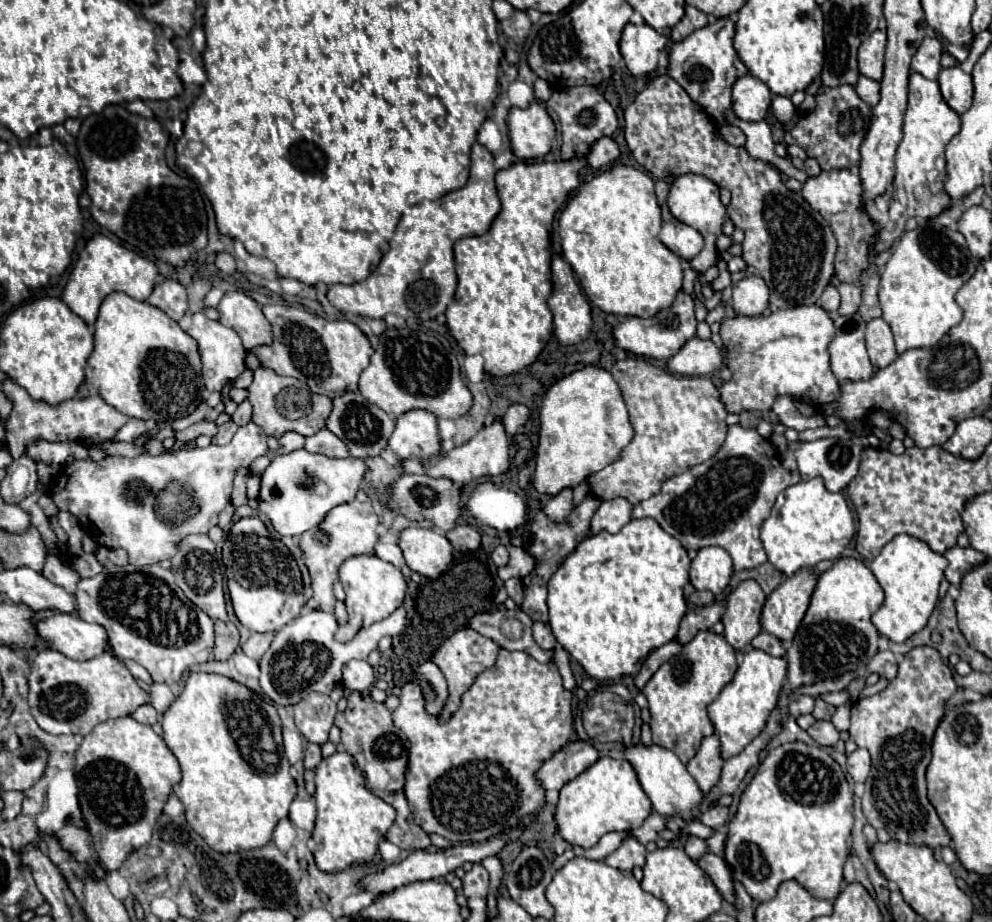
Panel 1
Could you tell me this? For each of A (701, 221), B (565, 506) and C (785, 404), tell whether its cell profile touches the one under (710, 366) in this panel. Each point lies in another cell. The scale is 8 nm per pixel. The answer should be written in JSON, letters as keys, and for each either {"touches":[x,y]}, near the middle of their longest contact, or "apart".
{"A":"apart","B":"apart","C":"apart"}

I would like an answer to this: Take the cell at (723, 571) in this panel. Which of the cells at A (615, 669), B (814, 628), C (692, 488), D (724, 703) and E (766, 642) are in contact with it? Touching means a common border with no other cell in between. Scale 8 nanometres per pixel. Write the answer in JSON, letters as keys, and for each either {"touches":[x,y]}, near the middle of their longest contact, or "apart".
{"A":{"touches":[689,571]},"B":"apart","C":{"touches":[724,550]},"D":"apart","E":"apart"}

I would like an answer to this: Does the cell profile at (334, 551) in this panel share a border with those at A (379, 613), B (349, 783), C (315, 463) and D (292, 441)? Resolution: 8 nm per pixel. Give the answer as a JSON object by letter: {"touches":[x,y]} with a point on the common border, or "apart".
{"A":{"touches":[349,558]},"B":"apart","C":{"touches":[326,515]},"D":"apart"}

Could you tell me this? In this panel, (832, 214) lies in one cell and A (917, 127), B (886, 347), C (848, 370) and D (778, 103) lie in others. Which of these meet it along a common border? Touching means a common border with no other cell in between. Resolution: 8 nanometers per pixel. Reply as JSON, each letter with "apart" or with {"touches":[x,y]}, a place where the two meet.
{"A":{"touches":[879,240]},"B":{"touches":[873,318]},"C":{"touches":[861,316]},"D":"apart"}

